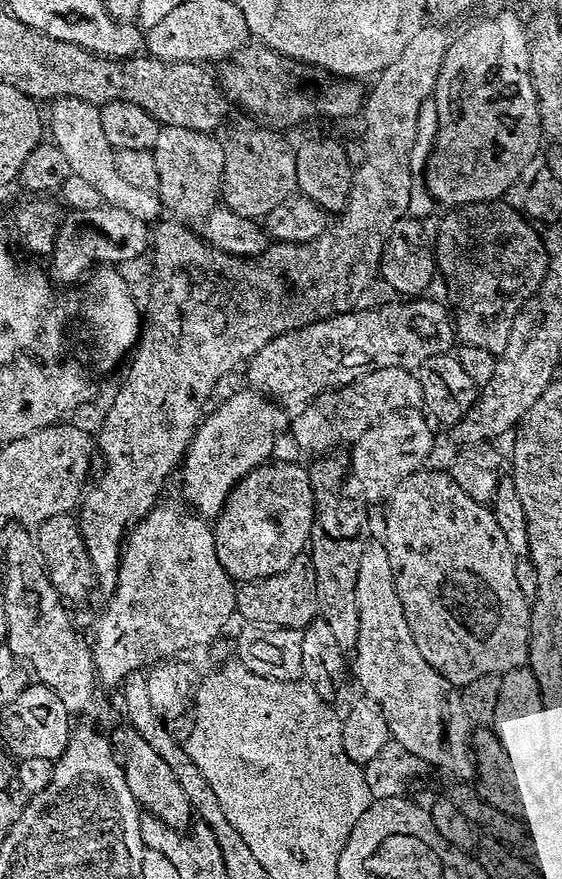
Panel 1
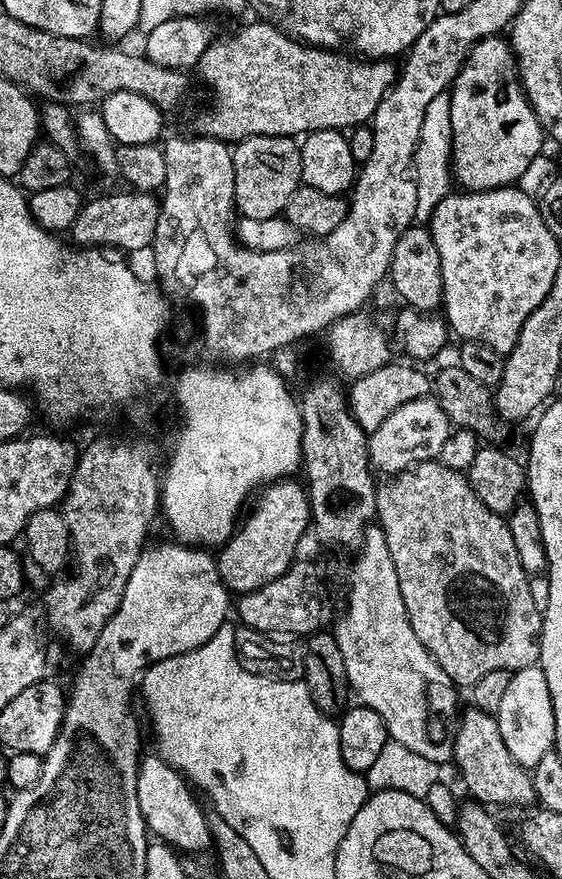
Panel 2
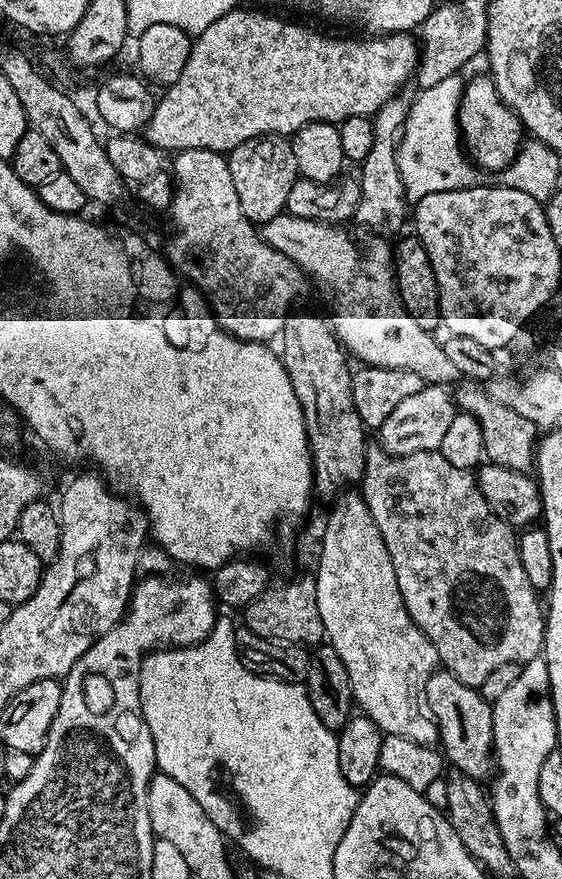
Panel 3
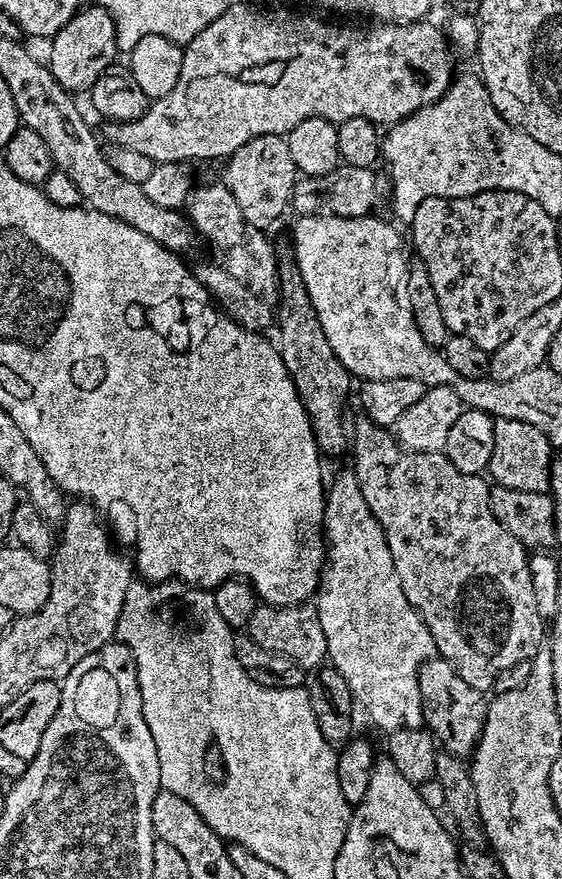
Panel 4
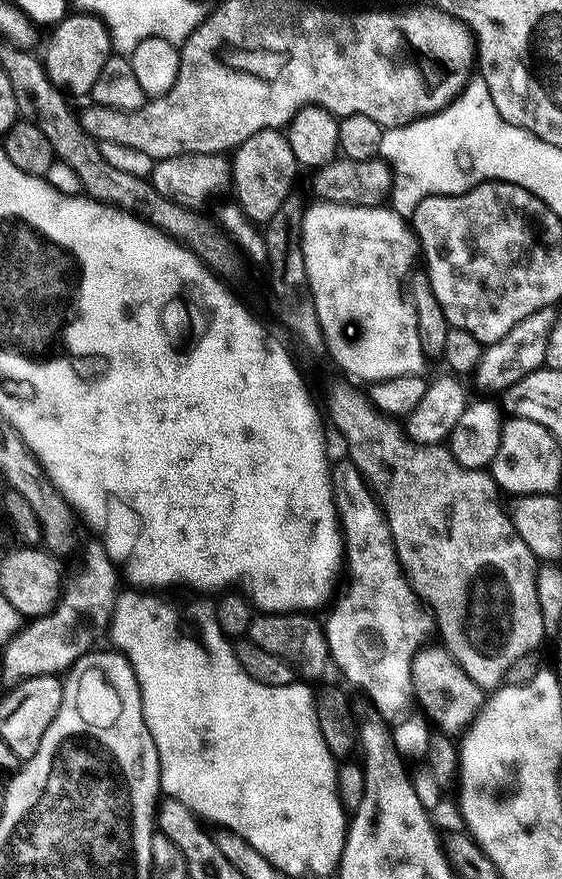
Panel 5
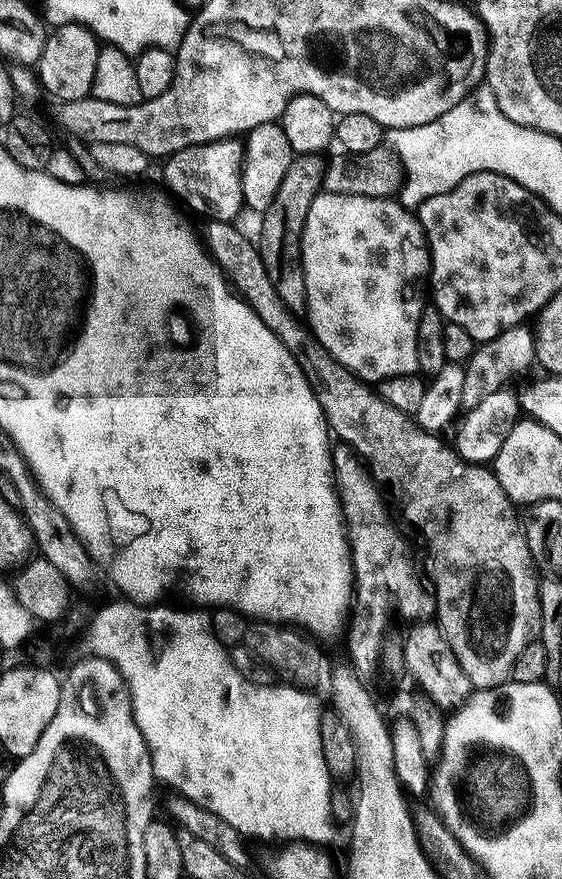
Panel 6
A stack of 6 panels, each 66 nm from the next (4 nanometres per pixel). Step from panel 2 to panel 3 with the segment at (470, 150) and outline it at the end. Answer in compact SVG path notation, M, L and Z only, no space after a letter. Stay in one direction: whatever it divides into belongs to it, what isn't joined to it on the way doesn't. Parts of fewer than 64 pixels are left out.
M488 74L476 76L473 80L469 79L464 85L464 98L460 101L460 131L466 137L470 148L472 144L472 148L476 152L476 156L474 155L475 163L484 170L487 170L487 168L496 168L495 170L507 168L512 163L513 158L520 153L522 147L522 139L520 140L522 125L520 119L504 103L503 98L501 98L496 89L495 82L493 82L491 75Z

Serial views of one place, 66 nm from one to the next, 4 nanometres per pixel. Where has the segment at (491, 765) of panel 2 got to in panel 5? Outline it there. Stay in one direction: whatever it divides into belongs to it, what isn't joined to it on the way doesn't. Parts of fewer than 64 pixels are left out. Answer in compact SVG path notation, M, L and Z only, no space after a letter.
M423 645L417 649L411 666L413 695L417 703L426 710L427 714L440 726L447 735L461 732L472 722L474 715L483 707L486 698L483 689L460 666L456 659L449 654L443 645Z

